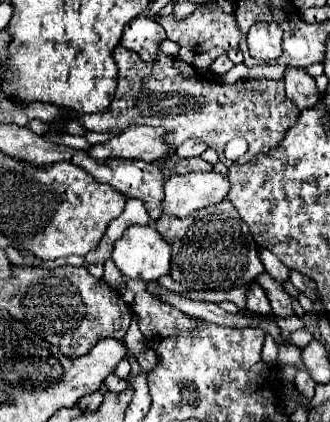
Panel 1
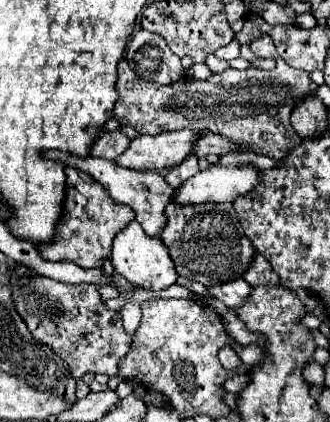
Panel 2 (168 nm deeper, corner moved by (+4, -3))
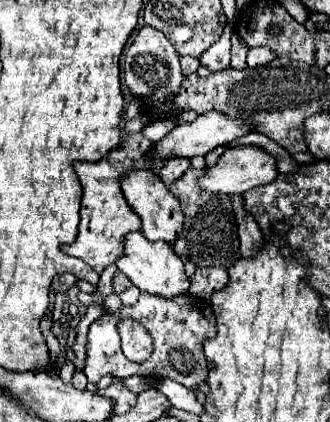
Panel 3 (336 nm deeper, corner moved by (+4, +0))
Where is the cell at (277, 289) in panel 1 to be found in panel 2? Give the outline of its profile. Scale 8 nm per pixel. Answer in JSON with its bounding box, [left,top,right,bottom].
[245,253,279,287]

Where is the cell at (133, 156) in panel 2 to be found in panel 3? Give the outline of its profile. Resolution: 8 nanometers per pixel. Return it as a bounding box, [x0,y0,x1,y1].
[153,112,255,160]

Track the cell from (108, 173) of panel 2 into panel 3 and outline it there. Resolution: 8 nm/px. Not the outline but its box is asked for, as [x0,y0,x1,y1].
[121,170,183,244]

